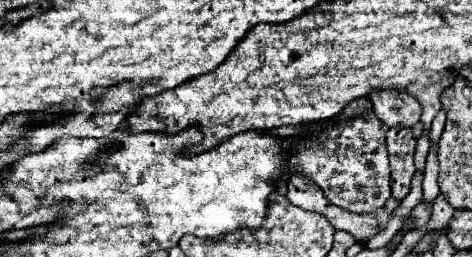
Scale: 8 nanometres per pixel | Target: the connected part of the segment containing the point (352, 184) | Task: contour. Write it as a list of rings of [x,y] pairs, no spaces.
[[[372,112],[358,118],[342,118],[334,126],[308,136],[298,136],[298,150],[290,168],[324,188],[324,196],[338,208],[368,214],[386,204],[390,192],[390,164],[386,146],[388,128]]]

